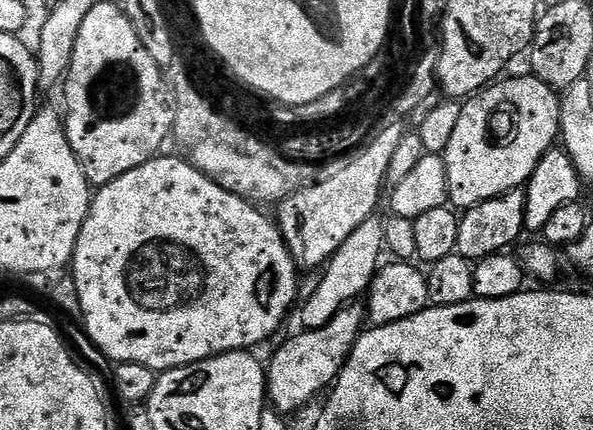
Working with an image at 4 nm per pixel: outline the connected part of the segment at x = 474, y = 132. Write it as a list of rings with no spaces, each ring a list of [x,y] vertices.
[[[534,76],[508,78],[478,90],[462,105],[459,125],[445,149],[449,202],[458,211],[522,189],[544,154],[554,149],[558,141],[561,133],[558,91]]]

